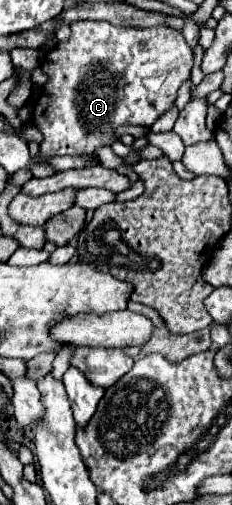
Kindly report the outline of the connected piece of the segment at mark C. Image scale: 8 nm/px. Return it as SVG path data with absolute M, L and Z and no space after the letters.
M78 21L70 25L70 29L72 37L48 51L42 63L42 71L48 75L48 83L32 111L34 125L44 135L40 145L40 159L94 153L102 145L116 141L112 129L118 125L152 127L162 113L172 109L178 97L178 89L184 81L190 79L194 65L192 49L184 41L182 33L164 25L136 29L118 27L106 21Z

